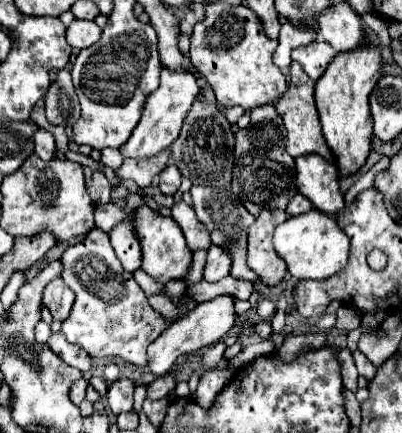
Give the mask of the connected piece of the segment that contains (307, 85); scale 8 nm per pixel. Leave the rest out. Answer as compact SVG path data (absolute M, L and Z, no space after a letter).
M292 61L292 65L290 65L290 87L282 95L282 99L278 99L278 103L274 107L276 107L278 115L282 117L284 127L288 131L286 151L292 157L306 155L306 153L318 153L326 161L334 163L334 155L322 137L322 129L320 129L320 121L318 121L318 111L316 111L316 103L314 103L314 81L304 73L304 69L296 61Z

